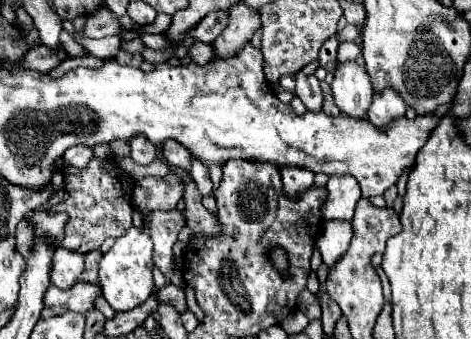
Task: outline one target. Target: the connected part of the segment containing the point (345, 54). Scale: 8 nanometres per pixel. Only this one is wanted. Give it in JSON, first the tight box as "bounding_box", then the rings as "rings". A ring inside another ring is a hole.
{"bounding_box":[337,41,361,61],"rings":[[[349,41],[349,43],[339,45],[337,61],[341,61],[341,59],[357,59],[359,55],[361,55],[361,45],[357,41]]]}

